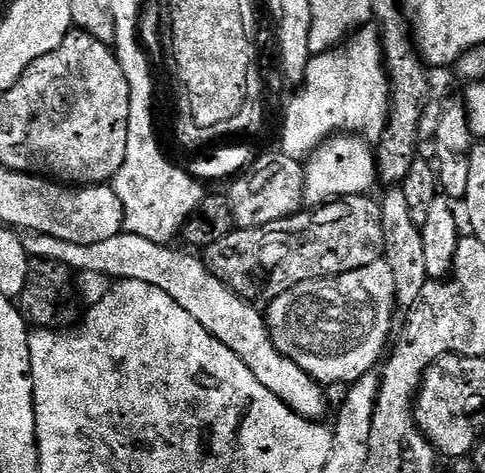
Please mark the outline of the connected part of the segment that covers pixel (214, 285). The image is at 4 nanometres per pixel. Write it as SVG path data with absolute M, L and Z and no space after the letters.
M31 231L25 237L27 253L38 260L55 260L58 264L66 264L75 273L95 272L119 280L135 280L148 282L148 286L156 286L164 290L192 318L212 333L220 342L224 342L230 350L241 358L246 366L256 374L268 390L279 396L294 412L307 420L321 421L326 412L327 389L312 379L300 366L288 358L274 345L270 337L270 327L261 307L246 300L239 292L234 292L217 274L201 255L193 251L181 252L167 244L157 244L141 237L140 234L121 231L115 237L92 245L80 245L77 242L64 241L44 234Z

